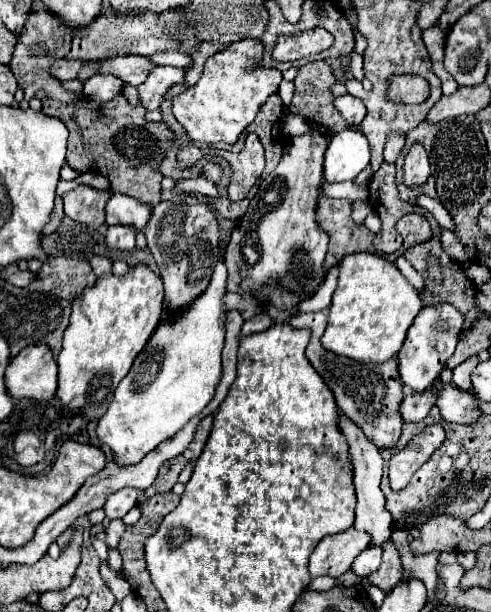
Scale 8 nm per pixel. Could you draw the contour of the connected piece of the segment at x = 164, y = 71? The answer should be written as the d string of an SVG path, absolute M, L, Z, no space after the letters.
M154 66L150 70L150 76L144 80L144 84L138 86L140 104L146 110L156 110L162 104L166 90L170 86L182 82L182 80L184 80L184 68L176 68L176 66Z

